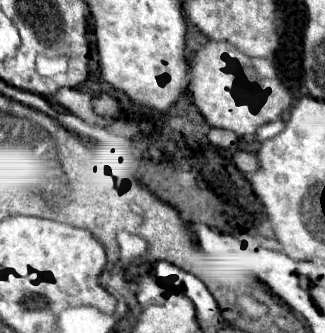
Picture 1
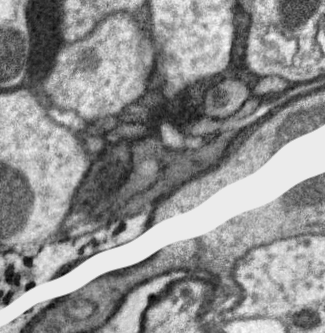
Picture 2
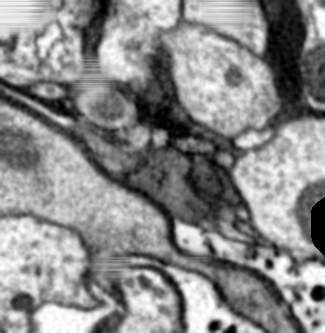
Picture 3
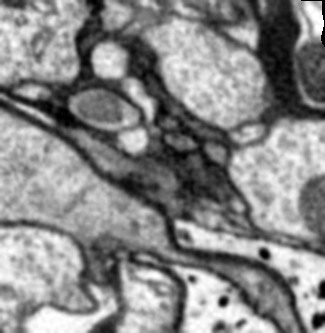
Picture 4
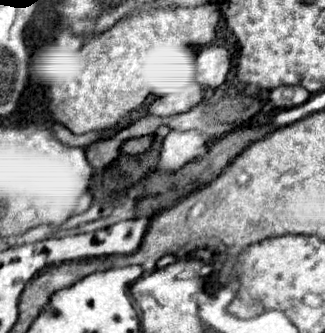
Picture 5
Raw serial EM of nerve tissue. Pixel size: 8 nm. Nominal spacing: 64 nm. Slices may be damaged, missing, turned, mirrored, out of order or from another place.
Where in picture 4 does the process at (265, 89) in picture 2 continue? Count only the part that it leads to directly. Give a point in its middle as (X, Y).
(32, 92)

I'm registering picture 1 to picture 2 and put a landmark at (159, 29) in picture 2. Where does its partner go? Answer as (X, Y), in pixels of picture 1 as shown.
(172, 45)

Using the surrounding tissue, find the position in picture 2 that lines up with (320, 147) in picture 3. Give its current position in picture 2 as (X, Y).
(5, 128)

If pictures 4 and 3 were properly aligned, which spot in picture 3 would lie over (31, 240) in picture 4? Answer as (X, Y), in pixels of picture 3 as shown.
(30, 236)

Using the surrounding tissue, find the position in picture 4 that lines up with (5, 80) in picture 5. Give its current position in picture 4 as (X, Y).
(310, 78)

